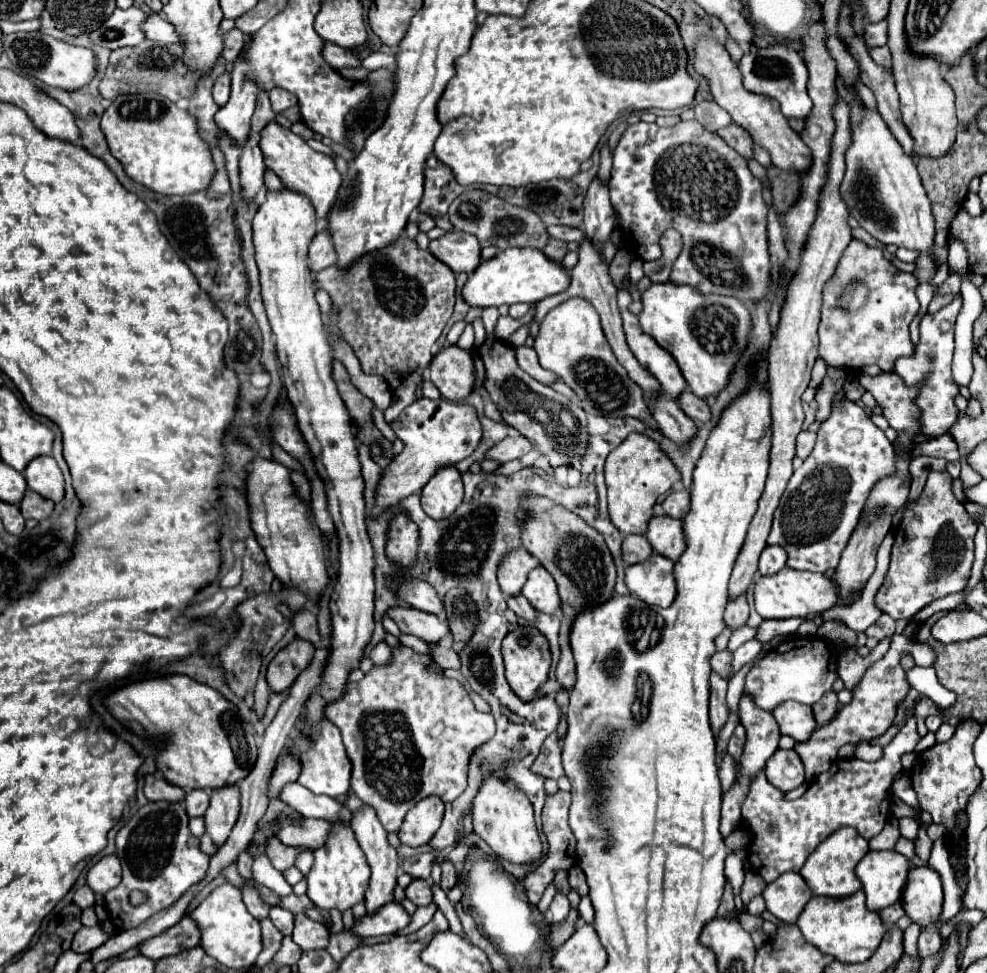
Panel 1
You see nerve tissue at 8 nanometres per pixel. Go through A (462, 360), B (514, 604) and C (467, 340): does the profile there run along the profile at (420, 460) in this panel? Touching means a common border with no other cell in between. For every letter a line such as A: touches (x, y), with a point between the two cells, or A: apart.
A: touches (451, 400)
B: apart
C: apart

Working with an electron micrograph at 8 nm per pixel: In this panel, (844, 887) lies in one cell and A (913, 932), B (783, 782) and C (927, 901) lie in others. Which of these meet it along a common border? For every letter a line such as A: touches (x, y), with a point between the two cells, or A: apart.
A: apart
B: apart
C: apart

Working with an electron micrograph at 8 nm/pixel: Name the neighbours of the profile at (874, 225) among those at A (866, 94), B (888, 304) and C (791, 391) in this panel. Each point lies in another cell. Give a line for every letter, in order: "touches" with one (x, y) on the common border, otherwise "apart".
A: touches (866, 106)
B: touches (914, 277)
C: touches (846, 149)

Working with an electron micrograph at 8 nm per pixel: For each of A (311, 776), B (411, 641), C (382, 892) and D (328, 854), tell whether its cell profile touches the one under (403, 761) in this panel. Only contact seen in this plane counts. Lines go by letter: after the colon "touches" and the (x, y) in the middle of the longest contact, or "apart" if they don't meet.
A: touches (344, 748)
B: touches (413, 650)
C: touches (377, 817)
D: apart

